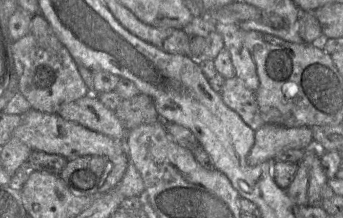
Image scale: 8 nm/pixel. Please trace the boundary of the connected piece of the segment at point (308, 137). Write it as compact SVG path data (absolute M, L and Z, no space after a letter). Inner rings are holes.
M265 124L255 131L255 141L247 163L256 166L273 161L284 149L305 150L314 145L310 127L286 128L276 124Z

